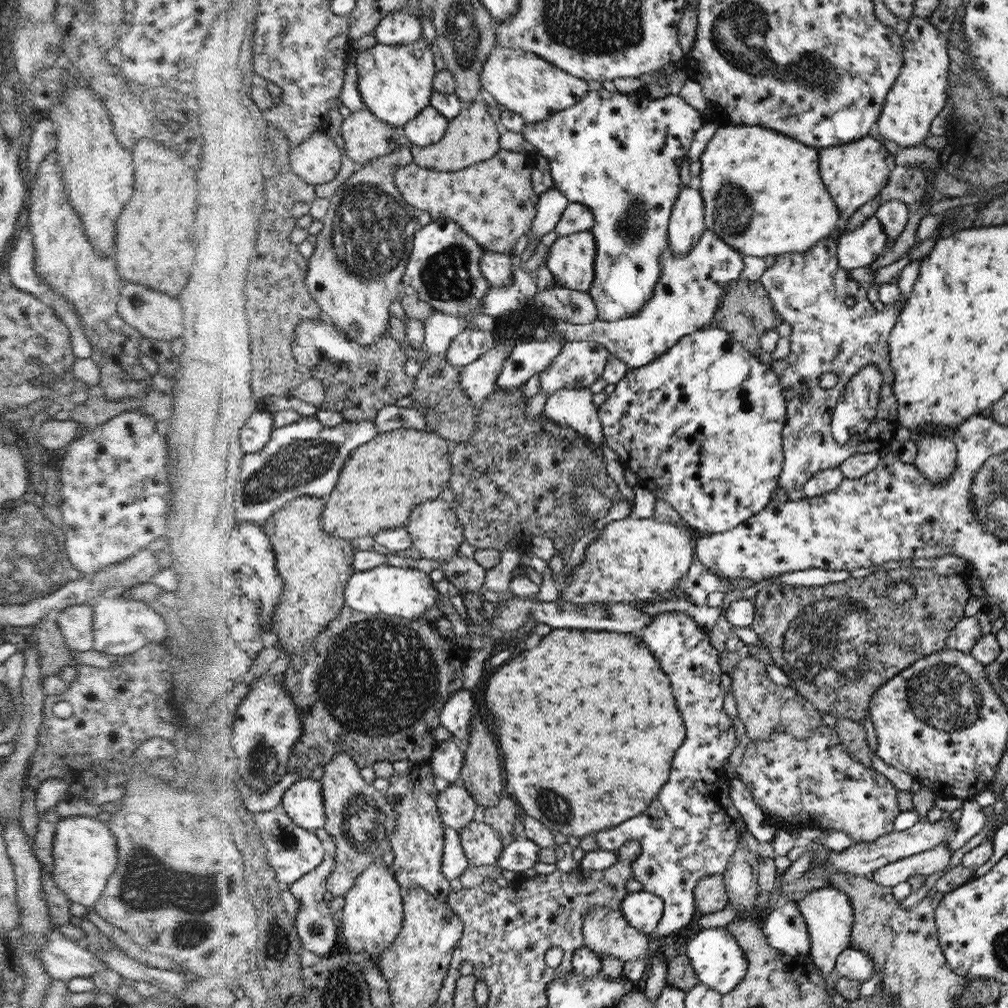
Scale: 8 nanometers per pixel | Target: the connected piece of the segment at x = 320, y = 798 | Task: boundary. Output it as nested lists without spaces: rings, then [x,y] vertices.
[[[300,778],[286,792],[282,810],[306,830],[316,831],[328,823],[322,780]]]

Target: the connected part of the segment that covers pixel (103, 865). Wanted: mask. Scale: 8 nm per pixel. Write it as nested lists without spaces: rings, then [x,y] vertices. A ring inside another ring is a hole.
[[[86,816],[61,818],[53,842],[53,879],[71,902],[94,908],[117,865],[117,846],[108,823]]]

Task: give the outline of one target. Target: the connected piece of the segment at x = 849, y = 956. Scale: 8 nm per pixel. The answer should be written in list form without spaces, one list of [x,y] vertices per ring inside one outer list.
[[[850,946],[838,956],[835,972],[838,977],[845,976],[862,983],[873,976],[875,963],[866,952]]]

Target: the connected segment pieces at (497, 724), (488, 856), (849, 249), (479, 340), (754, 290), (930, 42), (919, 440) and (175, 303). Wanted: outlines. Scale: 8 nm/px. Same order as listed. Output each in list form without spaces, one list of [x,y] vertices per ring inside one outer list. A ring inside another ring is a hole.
[[[552,628],[551,632],[540,640],[538,648],[522,652],[506,666],[502,666],[496,674],[492,674],[484,692],[484,700],[486,700],[486,710],[490,712],[494,722],[494,734],[498,738],[498,744],[502,746],[502,754],[506,754],[505,771],[509,795],[516,796],[522,815],[538,820],[546,826],[548,833],[561,832],[568,837],[577,836],[581,839],[589,834],[622,825],[641,815],[666,784],[672,770],[672,758],[681,749],[682,740],[687,738],[687,730],[681,712],[678,711],[676,696],[672,696],[670,680],[645,640],[635,632],[611,633]]]
[[[470,822],[460,831],[470,865],[496,865],[504,850],[502,840],[493,827],[483,822]]]
[[[872,216],[852,232],[837,239],[837,259],[843,270],[862,269],[872,265],[888,244],[886,230],[880,219]]]
[[[472,326],[452,342],[447,356],[452,364],[465,367],[474,362],[481,354],[492,349],[495,346],[495,340],[493,332],[482,332]]]
[[[738,279],[730,283],[721,296],[717,312],[714,313],[714,324],[734,336],[734,340],[742,343],[753,355],[760,354],[761,340],[764,335],[779,324],[779,316],[769,299],[768,291],[760,280],[751,283]]]
[[[912,16],[908,28],[902,38],[906,38],[906,70],[898,79],[898,86],[886,97],[885,108],[881,110],[882,118],[878,118],[880,136],[896,142],[899,148],[908,148],[920,144],[928,132],[932,120],[940,114],[948,100],[948,40],[940,30],[928,19]]]
[[[913,435],[917,444],[915,465],[930,483],[944,484],[957,468],[957,445],[943,435]]]
[[[126,282],[119,294],[117,311],[130,326],[147,339],[172,342],[178,339],[185,330],[178,297],[171,297],[165,292],[152,290],[139,283]]]

